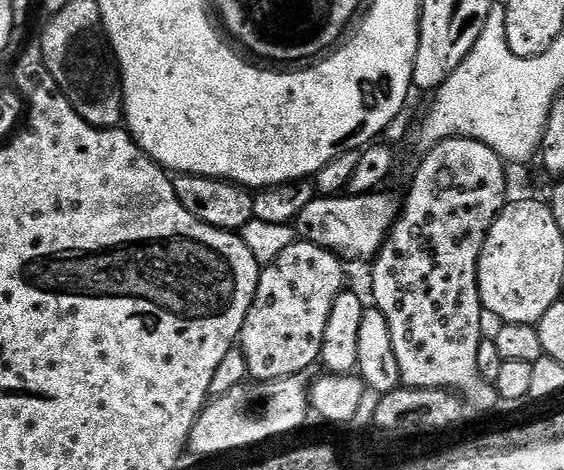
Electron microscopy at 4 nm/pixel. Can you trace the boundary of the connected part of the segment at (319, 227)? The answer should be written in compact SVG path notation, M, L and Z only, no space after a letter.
M385 190L368 193L367 196L326 196L313 198L303 208L294 221L296 236L302 240L309 240L312 244L322 246L326 250L336 253L341 258L348 256L375 257L381 245L387 239L396 217L400 215L401 205Z

